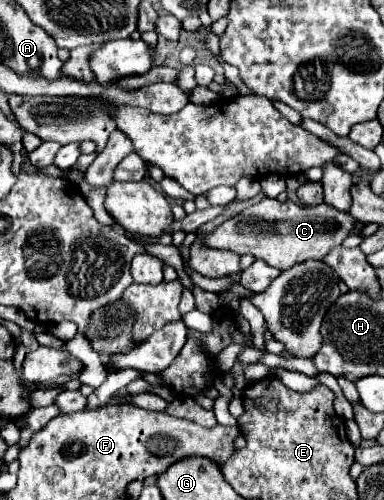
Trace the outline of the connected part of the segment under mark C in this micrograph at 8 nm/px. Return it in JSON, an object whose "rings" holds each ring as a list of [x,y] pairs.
{"rings":[[[262,199],[258,205],[246,207],[242,213],[230,217],[212,235],[204,237],[208,247],[228,249],[238,255],[250,253],[256,259],[266,261],[268,265],[284,271],[308,259],[324,259],[334,245],[340,245],[344,237],[354,229],[356,221],[338,209],[328,209],[326,203],[306,209],[306,205],[296,203],[278,203],[272,199]]]}

